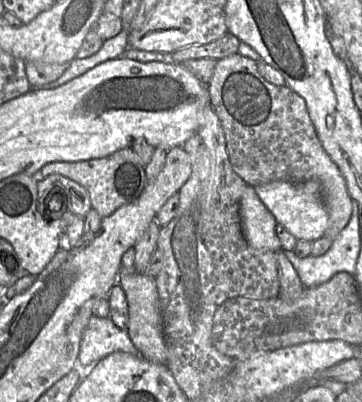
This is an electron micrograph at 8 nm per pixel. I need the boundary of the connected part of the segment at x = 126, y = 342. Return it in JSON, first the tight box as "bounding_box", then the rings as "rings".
{"bounding_box":[78,315,139,367],"rings":[[[93,315],[82,335],[78,364],[81,367],[93,367],[116,351],[139,354],[127,330],[118,328],[109,317]]]}

